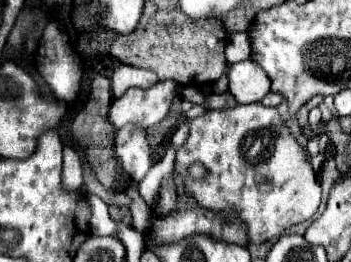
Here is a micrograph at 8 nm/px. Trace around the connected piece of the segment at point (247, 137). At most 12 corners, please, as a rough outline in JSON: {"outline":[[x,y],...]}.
{"outline":[[276,108],[190,120],[186,190],[262,244],[312,218],[322,186]]}

